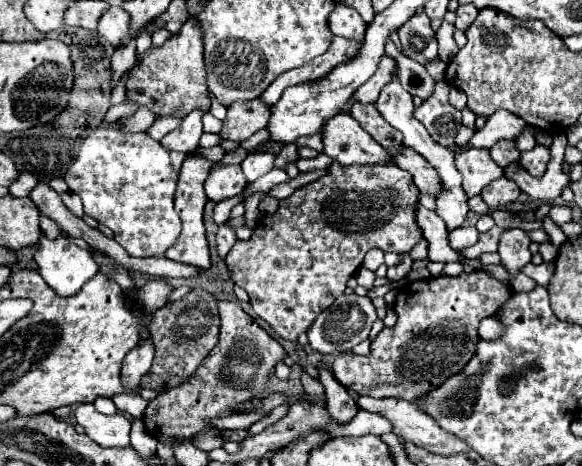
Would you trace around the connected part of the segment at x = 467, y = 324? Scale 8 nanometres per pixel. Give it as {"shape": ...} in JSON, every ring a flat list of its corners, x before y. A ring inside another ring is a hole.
{"shape":[[482,270,408,282,400,288,394,302,394,310,398,314,396,326,384,328,378,338,372,340,370,354,340,354,332,366,334,378,362,396,402,398,410,402,418,400,418,396,432,392,470,362,480,340,480,320,492,316,508,300,508,296,510,286]]}

